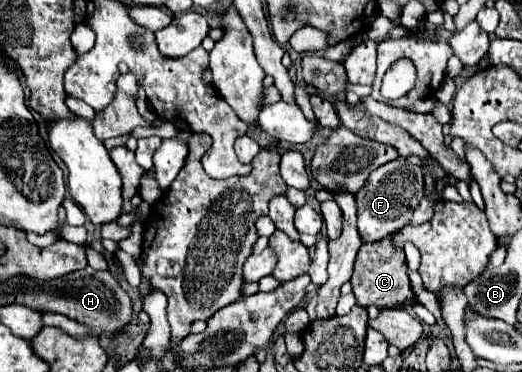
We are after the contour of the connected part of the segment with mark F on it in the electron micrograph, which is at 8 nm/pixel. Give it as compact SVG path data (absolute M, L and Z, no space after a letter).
M397 158L377 168L369 176L367 184L355 194L357 208L359 208L357 228L363 242L377 242L407 226L423 196L425 196L425 176L421 166L411 164L407 158Z

